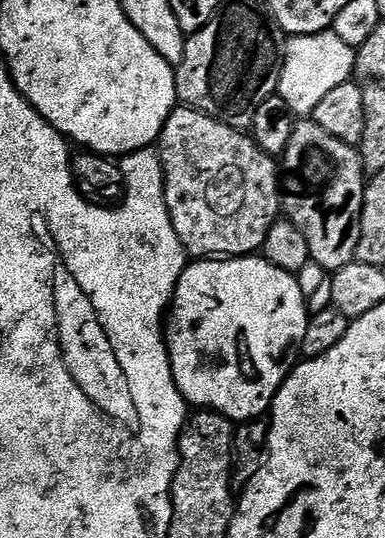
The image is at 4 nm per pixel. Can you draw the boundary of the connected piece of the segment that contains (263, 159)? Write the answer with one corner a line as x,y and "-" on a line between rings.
180,105
173,109
164,122
158,150
164,170
166,209
170,213
174,233
178,233
189,256
196,259
248,257
263,248
266,233
270,233
270,229
282,215
282,171
277,160
267,155
252,140
251,134
239,127
226,125
206,113
195,111
192,107

